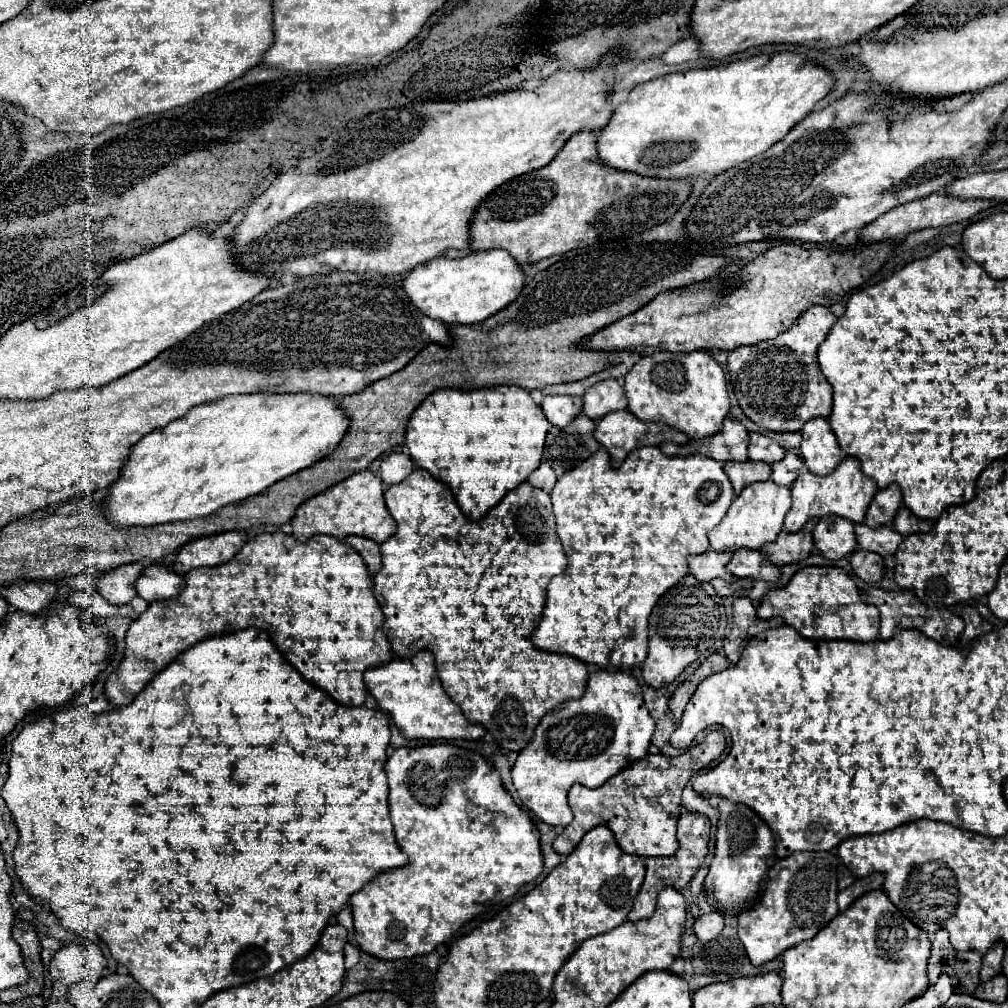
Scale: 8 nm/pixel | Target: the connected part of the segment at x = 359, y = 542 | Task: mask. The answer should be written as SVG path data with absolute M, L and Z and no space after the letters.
M352 535L352 537L346 537L344 543L348 543L350 547L354 547L362 555L362 559L364 559L364 563L366 563L366 567L368 567L368 571L372 575L376 575L380 571L382 561L380 561L380 549L378 549L378 543L376 541L362 539L362 537L354 537Z

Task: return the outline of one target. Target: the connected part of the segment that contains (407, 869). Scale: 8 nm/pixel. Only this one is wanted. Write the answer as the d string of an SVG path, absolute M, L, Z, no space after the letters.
M448 743L414 747L414 749L396 749L392 753L392 757L386 761L384 771L388 775L388 787L390 787L390 795L388 795L390 821L394 825L396 841L398 841L400 849L408 855L410 863L400 867L400 869L384 871L382 875L378 875L370 883L366 883L360 891L356 891L350 897L350 903L352 903L352 913L354 913L354 929L356 929L358 947L364 953L368 953L372 957L378 957L378 959L404 959L404 957L426 955L426 953L434 951L440 943L448 941L464 923L468 923L470 919L474 919L476 915L480 915L484 911L484 907L494 899L494 895L500 891L502 885L514 885L514 887L520 889L526 883L532 883L542 873L544 861L542 861L542 853L540 853L540 833L538 833L536 825L532 823L530 815L522 807L518 807L514 803L514 799L510 797L510 793L502 787L500 773L496 771L496 767L486 757L476 755L476 753L472 753L468 749L448 745Z

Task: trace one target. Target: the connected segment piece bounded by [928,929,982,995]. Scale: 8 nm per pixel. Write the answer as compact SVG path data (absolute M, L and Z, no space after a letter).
M936 931L932 935L932 951L930 951L930 961L928 961L928 977L930 977L930 983L936 983L936 979L940 977L940 973L946 973L950 975L952 979L952 985L954 985L954 991L956 993L974 993L976 987L980 985L980 977L978 977L978 971L980 971L980 965L982 965L982 957L972 953L972 951L956 951L950 941L948 941L948 931Z

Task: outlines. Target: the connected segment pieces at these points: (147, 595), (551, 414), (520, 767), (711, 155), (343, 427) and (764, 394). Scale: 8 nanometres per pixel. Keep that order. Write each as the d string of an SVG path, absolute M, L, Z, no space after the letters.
M150 565L136 581L136 591L142 599L152 603L176 597L184 589L184 585L186 585L184 577L178 575L172 567Z
M548 395L542 401L542 411L554 427L566 427L582 413L582 397L574 395Z
M598 669L590 675L582 697L566 701L560 709L546 713L532 741L518 753L512 767L512 783L526 809L552 827L566 827L572 811L566 795L574 783L590 789L600 787L610 777L648 755L654 733L642 689L632 673Z
M780 51L774 55L762 53L742 61L732 61L728 65L662 75L648 83L636 85L630 91L628 99L614 111L608 127L600 131L598 153L602 163L614 169L634 171L646 177L682 179L704 173L718 175L782 141L784 135L788 135L788 131L800 123L818 101L832 93L834 83L836 77L828 69L814 61L806 61L794 51Z
M260 391L252 395L230 395L220 401L196 405L182 419L152 431L132 447L132 455L110 495L104 499L108 521L118 527L158 525L206 517L228 503L238 503L246 497L258 495L280 479L286 479L316 461L328 457L342 441L350 427L348 415L340 409L334 397L320 393L272 393Z
M810 307L796 323L776 339L758 343L756 347L738 347L728 353L728 373L732 391L744 415L758 427L784 433L800 431L814 417L828 419L832 409L832 387L824 379L816 351L826 339L836 317L826 307Z

